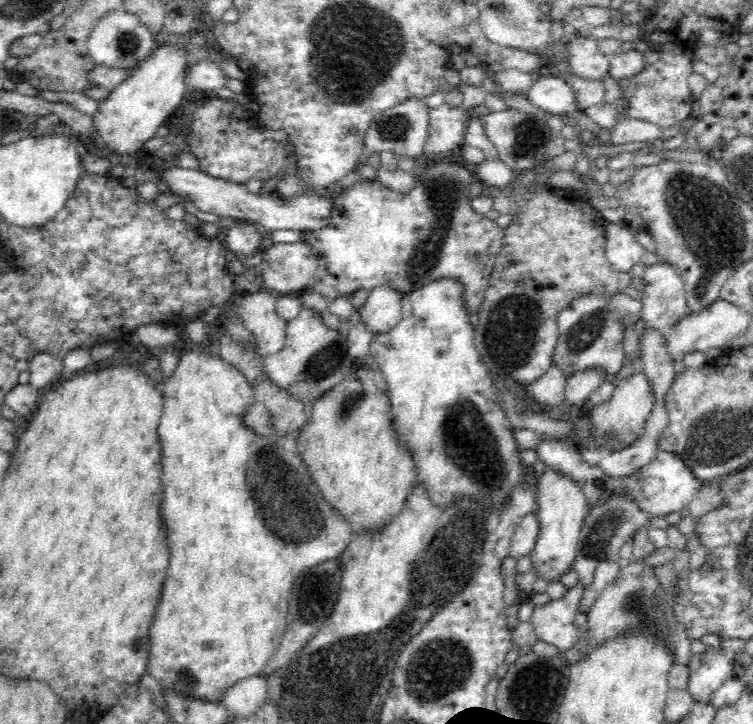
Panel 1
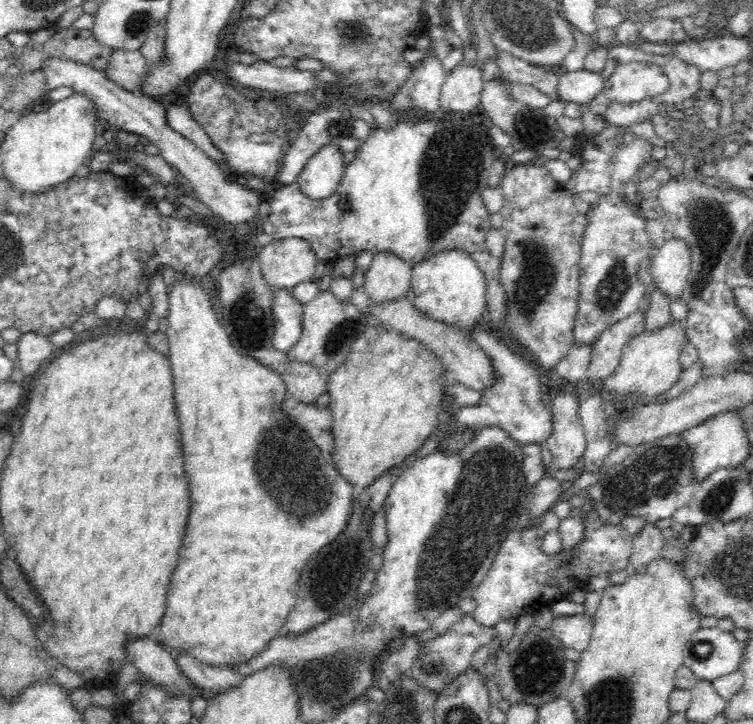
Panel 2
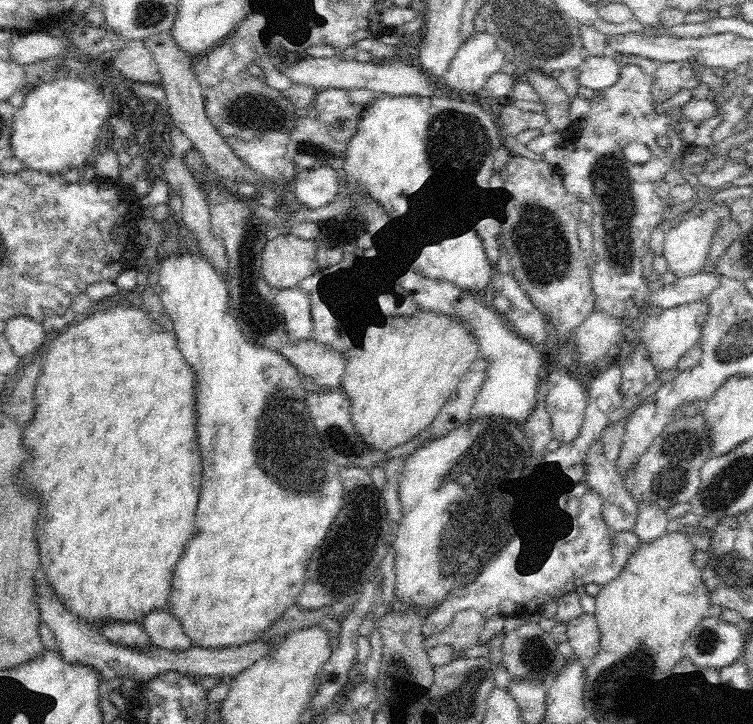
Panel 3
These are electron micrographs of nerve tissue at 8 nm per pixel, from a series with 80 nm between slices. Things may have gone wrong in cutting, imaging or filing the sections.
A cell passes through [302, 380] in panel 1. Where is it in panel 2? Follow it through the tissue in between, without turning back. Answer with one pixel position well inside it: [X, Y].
[330, 327]

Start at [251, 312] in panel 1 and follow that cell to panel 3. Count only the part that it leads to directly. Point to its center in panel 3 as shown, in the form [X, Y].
[296, 303]

